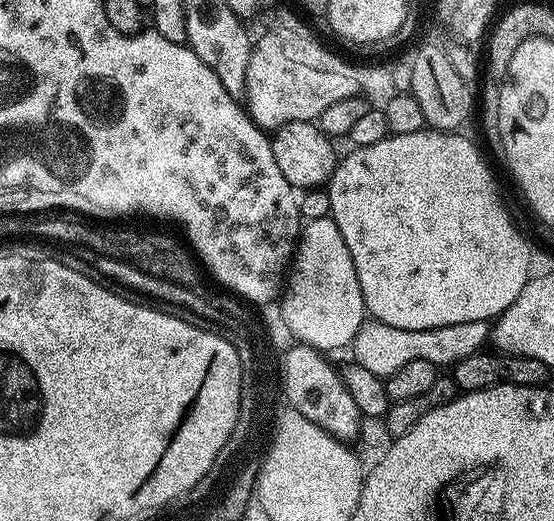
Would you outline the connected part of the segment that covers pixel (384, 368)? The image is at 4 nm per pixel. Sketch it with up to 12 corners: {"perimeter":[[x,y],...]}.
{"perimeter":[[368,319],[354,363],[384,378],[408,362],[453,366],[480,351],[488,321],[397,330]]}

